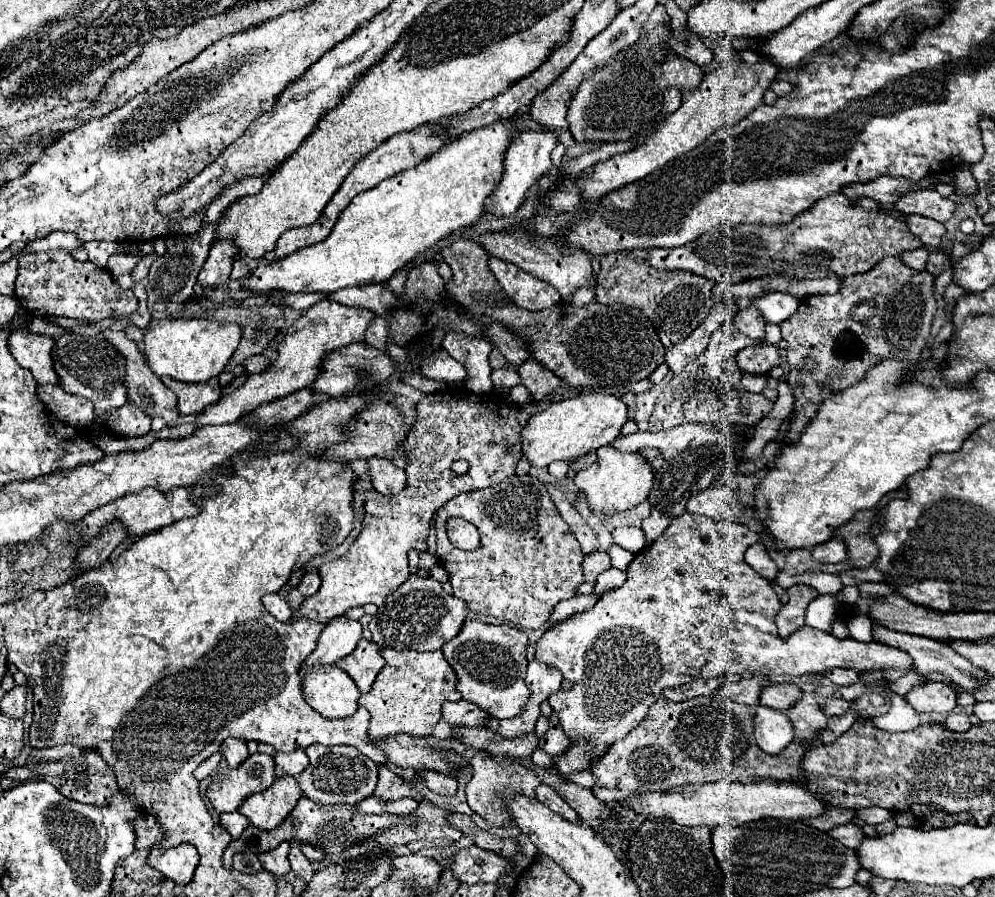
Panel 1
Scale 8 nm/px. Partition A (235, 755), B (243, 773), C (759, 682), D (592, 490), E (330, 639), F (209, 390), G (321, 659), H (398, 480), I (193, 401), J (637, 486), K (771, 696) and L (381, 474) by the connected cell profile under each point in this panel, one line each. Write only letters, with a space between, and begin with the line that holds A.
A
B
C
D J
E G
F I
H L
K

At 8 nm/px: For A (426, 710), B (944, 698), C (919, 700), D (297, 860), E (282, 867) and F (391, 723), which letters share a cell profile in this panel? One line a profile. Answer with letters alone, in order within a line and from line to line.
A F
B C
D
E

